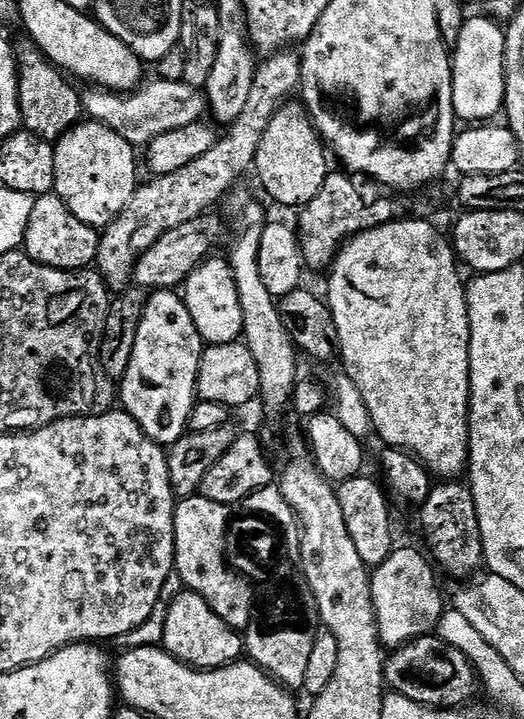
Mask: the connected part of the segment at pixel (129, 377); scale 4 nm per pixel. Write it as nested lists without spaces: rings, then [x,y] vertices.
[[[170,288],[153,291],[142,322],[138,322],[134,358],[130,358],[130,366],[118,384],[118,400],[155,444],[171,446],[189,431],[188,420],[198,403],[198,366],[205,347],[183,295]]]

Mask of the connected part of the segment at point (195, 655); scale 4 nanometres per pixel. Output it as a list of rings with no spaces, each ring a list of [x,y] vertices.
[[[180,590],[172,600],[164,616],[164,641],[162,647],[174,658],[191,668],[221,668],[235,664],[245,655],[244,637],[237,629],[230,627],[197,592]]]

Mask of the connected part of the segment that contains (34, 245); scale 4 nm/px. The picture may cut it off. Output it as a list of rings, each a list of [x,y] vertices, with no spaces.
[[[49,194],[35,197],[34,210],[30,210],[30,222],[26,226],[22,245],[23,251],[34,258],[34,262],[71,272],[79,268],[92,268],[99,245],[100,232],[82,222],[82,218],[74,218],[74,214],[70,214],[70,206],[66,206],[60,196]]]

